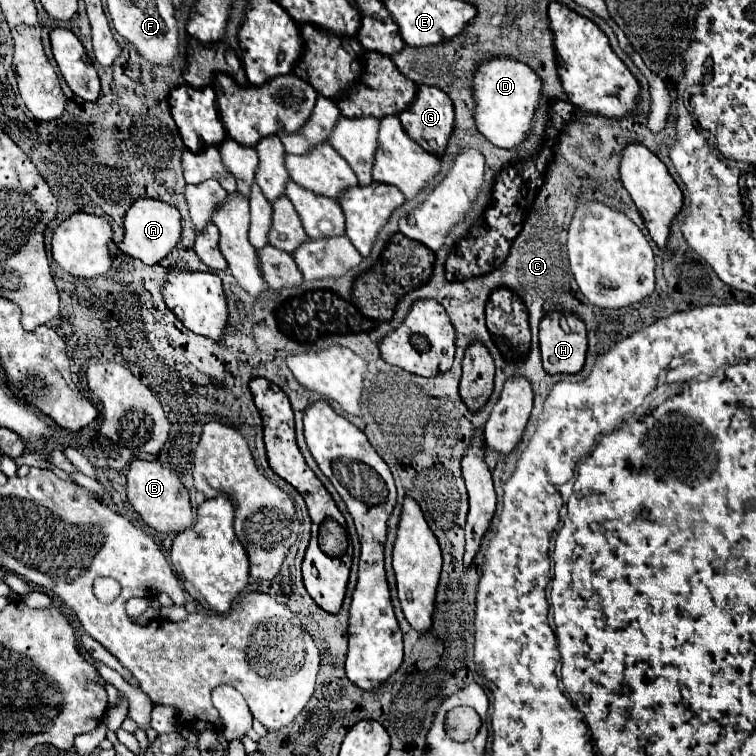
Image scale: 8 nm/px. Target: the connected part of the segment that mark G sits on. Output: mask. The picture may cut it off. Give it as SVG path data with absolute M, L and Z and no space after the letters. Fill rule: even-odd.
M419 86L419 92L409 110L399 114L405 132L433 152L433 144L445 148L455 130L455 110L451 100L433 86Z

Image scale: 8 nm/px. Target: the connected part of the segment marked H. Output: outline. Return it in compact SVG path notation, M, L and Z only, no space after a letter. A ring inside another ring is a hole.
M547 314L539 324L539 342L547 374L577 374L583 370L587 332L585 324L575 314ZM561 318L565 320L567 330L563 330Z

